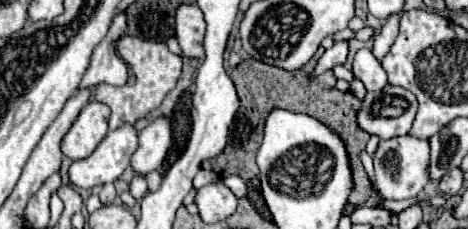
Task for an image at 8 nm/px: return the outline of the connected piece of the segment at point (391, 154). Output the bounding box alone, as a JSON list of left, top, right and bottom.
[373,136,429,200]

